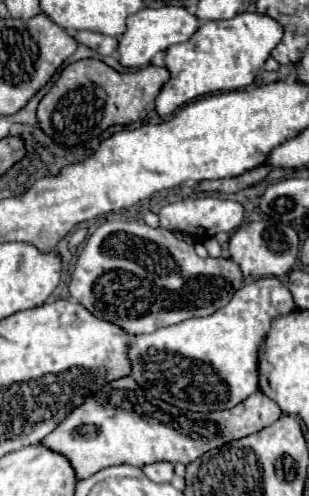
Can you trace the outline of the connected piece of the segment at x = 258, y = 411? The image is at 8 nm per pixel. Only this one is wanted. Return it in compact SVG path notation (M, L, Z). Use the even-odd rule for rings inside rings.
M127 376L109 382L95 394L89 394L83 406L71 410L71 414L67 414L67 418L59 422L59 426L47 434L41 444L49 450L55 450L57 454L63 454L71 462L77 480L83 480L101 468L115 464L131 464L139 468L161 460L171 464L189 464L203 456L207 450L259 432L261 428L273 424L279 416L279 406L261 390L231 410L201 414L179 410L163 400L149 396L131 376Z

